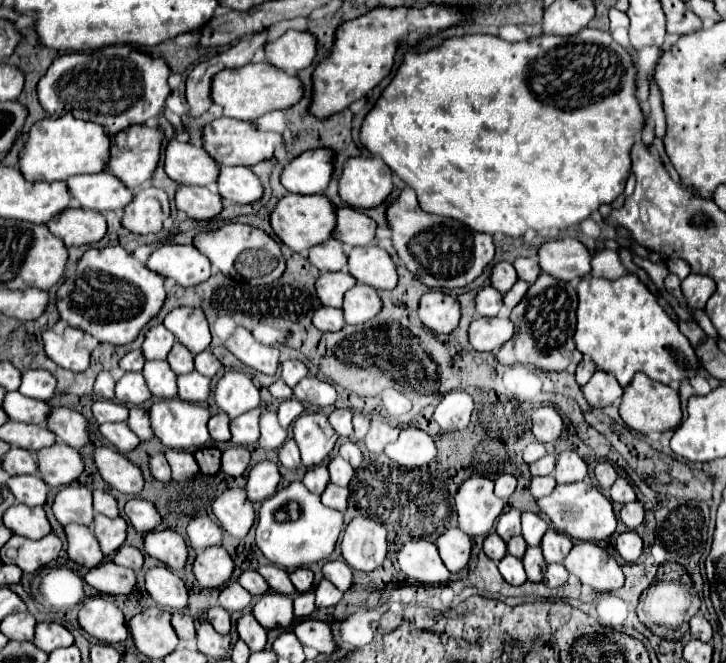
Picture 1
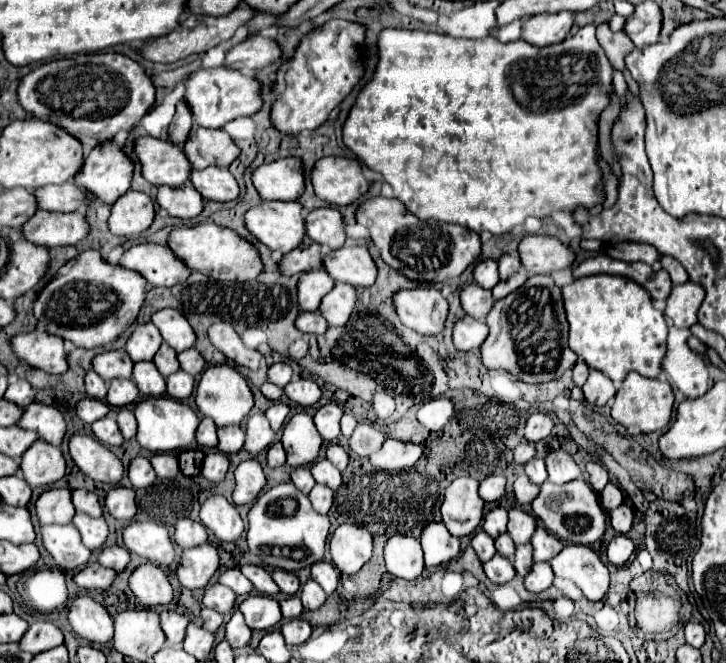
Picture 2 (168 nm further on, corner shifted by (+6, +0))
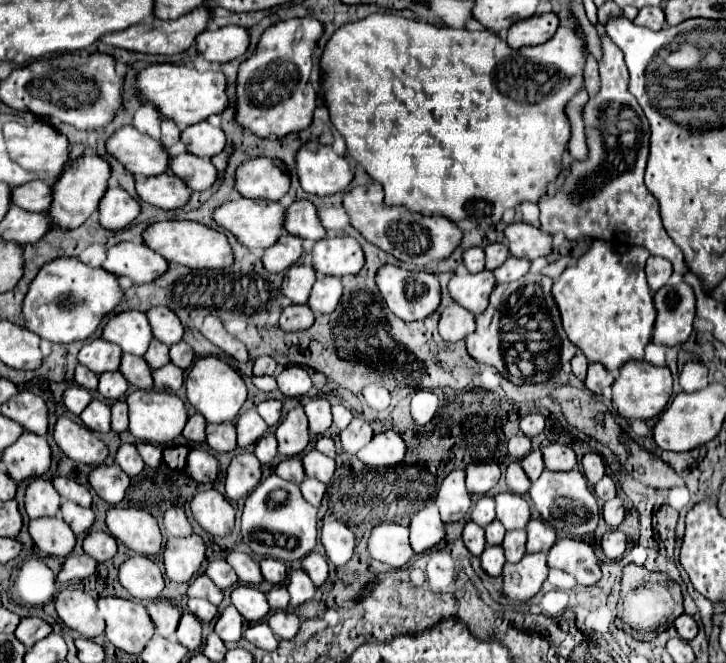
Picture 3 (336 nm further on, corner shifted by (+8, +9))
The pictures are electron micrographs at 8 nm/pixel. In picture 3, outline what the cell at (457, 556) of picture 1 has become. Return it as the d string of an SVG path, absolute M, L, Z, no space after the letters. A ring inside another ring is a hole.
M436 505L422 507L410 521L410 545L414 553L424 553L444 537L444 523L440 521Z

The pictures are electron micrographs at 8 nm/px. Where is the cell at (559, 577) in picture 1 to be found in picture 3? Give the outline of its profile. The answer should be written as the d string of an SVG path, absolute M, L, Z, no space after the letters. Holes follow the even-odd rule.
M526 553L518 563L504 563L502 597L514 603L528 603L548 577L546 553Z

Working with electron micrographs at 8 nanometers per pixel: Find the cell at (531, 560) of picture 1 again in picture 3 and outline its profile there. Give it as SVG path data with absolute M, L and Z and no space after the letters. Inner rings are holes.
M506 531L502 547L506 561L520 561L520 557L524 557L526 553L526 531Z

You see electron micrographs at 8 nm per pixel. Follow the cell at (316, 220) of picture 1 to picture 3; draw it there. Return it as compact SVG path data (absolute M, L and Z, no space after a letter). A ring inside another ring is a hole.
M234 197L214 211L214 221L228 233L232 233L248 249L268 249L276 243L276 237L284 233L284 207L276 201L248 201L244 197Z

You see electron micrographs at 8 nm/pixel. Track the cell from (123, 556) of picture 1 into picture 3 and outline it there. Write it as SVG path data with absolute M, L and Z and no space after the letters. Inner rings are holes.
M90 531L84 539L82 539L82 549L86 555L94 557L96 561L108 561L116 555L118 545L116 539L110 533L104 531Z

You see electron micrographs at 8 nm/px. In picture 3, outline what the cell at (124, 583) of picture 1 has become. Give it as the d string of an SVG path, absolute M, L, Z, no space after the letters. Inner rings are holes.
M68 555L66 561L62 563L60 567L60 573L58 573L58 581L60 583L66 583L70 579L86 579L94 573L96 569L96 561L88 555Z

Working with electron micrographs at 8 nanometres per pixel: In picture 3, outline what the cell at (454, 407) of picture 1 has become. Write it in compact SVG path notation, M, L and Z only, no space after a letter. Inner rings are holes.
M416 391L416 395L412 397L412 403L410 403L410 411L412 411L412 419L418 423L418 425L426 425L434 413L438 409L438 397L430 391Z

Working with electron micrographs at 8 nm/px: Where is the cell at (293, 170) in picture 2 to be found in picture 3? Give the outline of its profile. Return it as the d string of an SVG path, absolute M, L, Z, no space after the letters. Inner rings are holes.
M256 157L236 169L234 189L246 199L280 201L290 189L290 177L268 157Z

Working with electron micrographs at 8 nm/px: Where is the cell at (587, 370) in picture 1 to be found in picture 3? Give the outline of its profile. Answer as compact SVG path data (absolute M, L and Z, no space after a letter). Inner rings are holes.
M576 353L574 359L572 359L572 371L578 379L584 379L586 377L586 369L588 369L588 359L584 357L584 353Z

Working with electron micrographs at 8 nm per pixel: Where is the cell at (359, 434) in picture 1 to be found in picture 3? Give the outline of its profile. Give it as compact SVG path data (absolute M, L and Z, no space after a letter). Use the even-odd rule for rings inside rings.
M332 405L332 423L338 427L338 429L344 429L350 421L352 421L352 411L346 409L344 405Z

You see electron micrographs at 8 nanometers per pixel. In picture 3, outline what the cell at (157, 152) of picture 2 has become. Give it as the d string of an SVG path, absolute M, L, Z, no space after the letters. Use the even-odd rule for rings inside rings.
M132 125L120 127L108 141L106 151L136 177L160 175L168 169L168 151L160 149L160 141L136 131Z

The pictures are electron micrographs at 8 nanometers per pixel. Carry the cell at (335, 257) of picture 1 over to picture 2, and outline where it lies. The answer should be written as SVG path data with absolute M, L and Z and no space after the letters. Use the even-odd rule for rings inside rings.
M314 242L314 244L308 244L304 248L296 248L280 260L280 266L282 266L282 274L286 274L286 276L308 272L314 268L322 268L320 246Z

